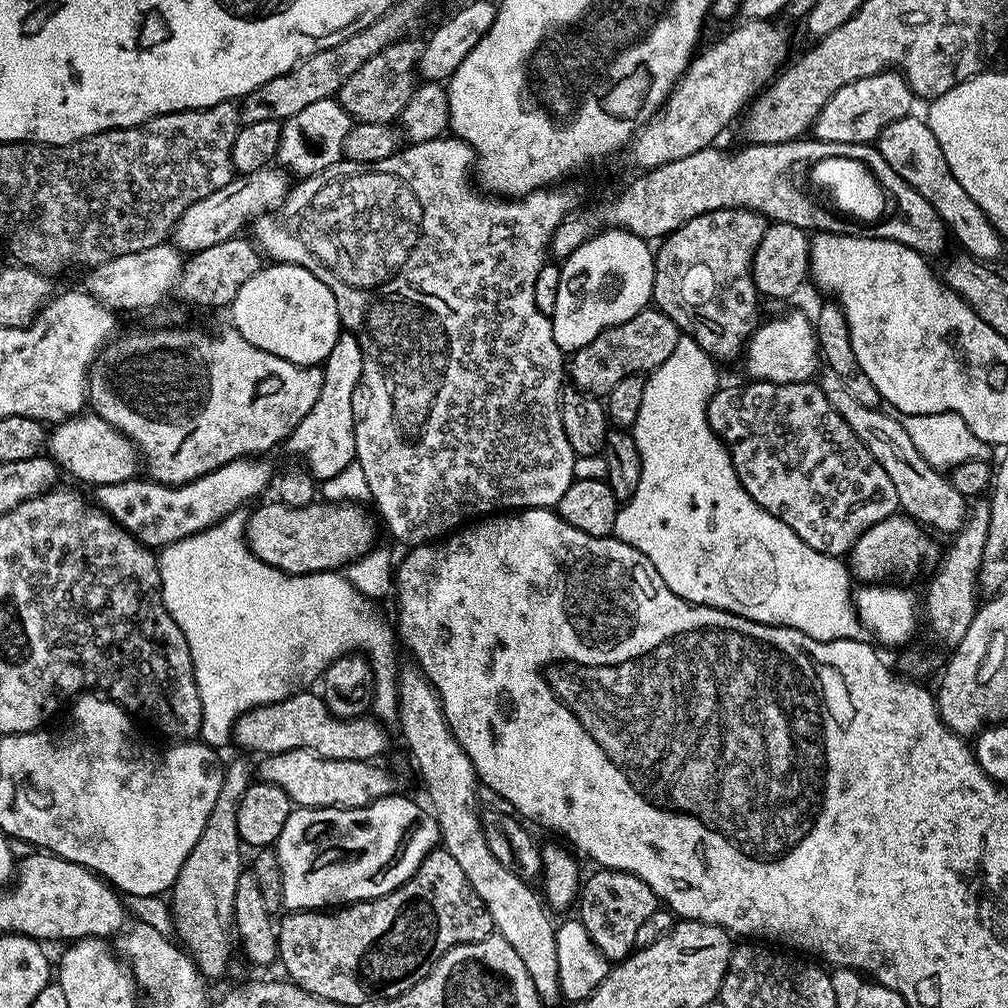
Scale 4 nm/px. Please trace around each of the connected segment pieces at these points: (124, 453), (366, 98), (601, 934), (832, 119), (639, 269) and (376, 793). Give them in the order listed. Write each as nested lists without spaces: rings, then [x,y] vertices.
[[[77,414],[68,420],[59,421],[56,428],[47,433],[46,452],[61,469],[64,468],[76,480],[99,486],[126,482],[137,475],[138,453],[136,445],[126,438],[110,422],[95,414]]]
[[[405,38],[395,40],[387,48],[383,48],[370,62],[366,62],[346,82],[342,82],[338,99],[343,109],[350,113],[352,118],[359,123],[379,124],[393,123],[406,102],[410,102],[412,92],[418,86],[418,65],[422,51],[421,41]]]
[[[597,869],[589,879],[583,881],[578,896],[578,918],[586,926],[591,940],[610,962],[619,962],[631,955],[640,926],[656,912],[660,901],[646,882],[632,872]]]
[[[899,71],[879,72],[870,78],[858,78],[852,84],[842,86],[822,106],[818,118],[812,124],[811,135],[825,144],[858,143],[869,144],[879,141],[882,130],[890,122],[901,120],[913,111],[914,97],[906,77]]]
[[[617,227],[597,232],[566,257],[560,264],[558,302],[554,302],[550,317],[554,342],[558,342],[561,352],[578,351],[594,342],[604,329],[616,328],[649,307],[655,265],[649,241]]]
[[[305,748],[265,755],[258,776],[265,784],[282,786],[293,805],[301,808],[361,808],[397,791],[392,776],[370,760],[331,760]]]

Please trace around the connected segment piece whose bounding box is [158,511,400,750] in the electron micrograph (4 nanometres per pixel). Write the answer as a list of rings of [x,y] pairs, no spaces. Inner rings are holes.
[[[243,511],[232,512],[229,516],[218,521],[217,524],[211,524],[206,530],[166,545],[165,548],[159,549],[158,559],[160,561],[160,589],[162,590],[164,605],[170,614],[170,618],[174,618],[174,622],[178,622],[178,626],[186,638],[186,646],[190,646],[190,658],[194,666],[198,698],[202,698],[202,726],[200,727],[199,739],[203,743],[211,744],[217,750],[223,749],[223,744],[232,740],[232,727],[238,722],[238,718],[242,714],[246,714],[250,709],[263,704],[273,704],[279,700],[285,700],[287,696],[293,695],[301,687],[300,680],[319,681],[326,669],[338,657],[352,653],[366,654],[369,662],[372,663],[372,673],[376,676],[374,698],[372,699],[372,712],[375,719],[381,722],[389,722],[388,720],[395,721],[399,717],[400,699],[398,698],[398,686],[396,685],[398,663],[396,664],[396,650],[394,648],[398,642],[393,625],[391,628],[384,621],[383,614],[376,609],[377,601],[364,593],[360,593],[344,574],[333,570],[331,572],[314,572],[310,576],[290,576],[282,570],[263,564],[247,546],[246,516]]]

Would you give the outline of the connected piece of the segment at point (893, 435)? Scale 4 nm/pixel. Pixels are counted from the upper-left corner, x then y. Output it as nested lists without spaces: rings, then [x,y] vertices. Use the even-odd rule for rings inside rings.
[[[824,366],[819,369],[818,383],[822,394],[826,394],[826,402],[830,402],[830,406],[842,414],[846,426],[858,434],[862,446],[866,446],[866,450],[874,454],[878,466],[890,474],[890,482],[894,482],[894,494],[898,494],[899,511],[929,529],[937,528],[947,534],[959,532],[968,516],[969,501],[958,494],[958,490],[954,490],[951,479],[941,469],[935,468],[918,452],[900,419],[886,415],[880,408],[862,406],[862,402],[857,402],[850,395],[850,390],[846,390],[846,382],[842,382],[842,378],[838,378],[832,368]]]

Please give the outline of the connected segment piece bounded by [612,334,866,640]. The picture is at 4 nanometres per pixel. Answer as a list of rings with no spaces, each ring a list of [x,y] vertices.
[[[684,334],[681,335],[678,346],[674,346],[670,358],[666,358],[666,362],[662,362],[662,366],[654,369],[645,379],[646,394],[642,394],[642,410],[638,410],[638,422],[630,429],[634,442],[638,446],[638,454],[642,458],[642,478],[638,478],[638,490],[634,490],[632,497],[617,511],[612,527],[612,536],[634,546],[642,554],[646,554],[646,558],[650,558],[654,570],[658,570],[658,574],[662,574],[662,582],[666,582],[666,586],[670,590],[674,590],[674,594],[678,594],[678,598],[688,600],[692,604],[720,608],[724,612],[732,612],[735,616],[744,616],[759,624],[779,624],[781,628],[793,628],[815,640],[861,639],[865,635],[866,629],[856,613],[852,589],[854,580],[850,575],[849,565],[839,556],[822,554],[818,550],[806,546],[802,542],[802,538],[798,538],[798,534],[794,534],[794,530],[790,530],[790,526],[786,526],[786,522],[774,518],[774,514],[770,514],[762,506],[758,506],[758,502],[754,502],[754,498],[750,498],[750,494],[742,486],[732,465],[732,459],[728,457],[728,447],[720,441],[720,437],[709,426],[708,403],[718,387],[716,368],[718,368],[717,361],[708,356],[706,350],[702,350],[702,346],[698,346],[698,342],[694,342]]]

